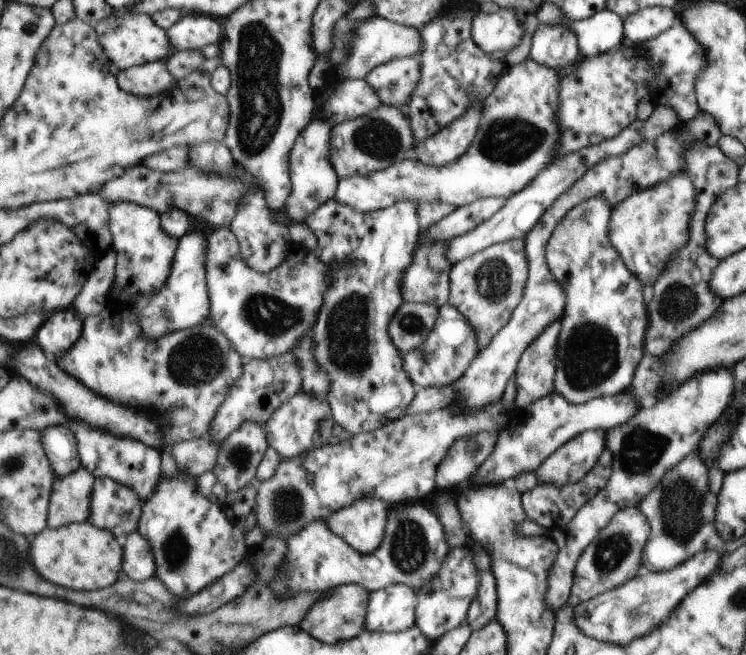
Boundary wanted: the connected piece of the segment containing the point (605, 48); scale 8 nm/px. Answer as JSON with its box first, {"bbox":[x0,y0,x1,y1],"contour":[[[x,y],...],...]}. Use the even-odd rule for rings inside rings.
{"bbox":[570,8,625,58],"contour":[[[607,8],[590,18],[574,21],[570,30],[578,38],[581,57],[594,58],[618,48],[625,41],[623,18]]]}

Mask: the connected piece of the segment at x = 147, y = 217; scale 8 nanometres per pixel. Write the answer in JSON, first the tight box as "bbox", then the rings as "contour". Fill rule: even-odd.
{"bbox":[111,201,181,307],"contour":[[[132,201],[112,204],[111,228],[114,234],[114,249],[118,254],[113,303],[129,307],[130,298],[138,298],[144,294],[154,296],[168,284],[168,280],[172,278],[181,240],[172,238],[168,231],[164,230],[160,212]]]}

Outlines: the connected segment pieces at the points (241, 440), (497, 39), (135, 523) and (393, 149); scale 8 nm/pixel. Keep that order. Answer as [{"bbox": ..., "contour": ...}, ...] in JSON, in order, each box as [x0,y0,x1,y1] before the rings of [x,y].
[{"bbox":[215,422,272,492],"contour":[[[246,422],[240,430],[234,432],[221,444],[220,460],[215,470],[220,482],[223,482],[230,492],[240,492],[252,483],[256,483],[260,465],[263,464],[268,449],[272,447],[266,427],[260,426],[258,422]]]},{"bbox":[471,9,524,55],"contour":[[[497,9],[494,14],[477,12],[471,22],[472,42],[487,55],[510,52],[524,36],[524,10]]]},{"bbox":[90,476,144,541],"contour":[[[111,476],[97,477],[90,522],[125,541],[140,528],[144,500],[134,488]]]},{"bbox":[331,105,414,178],"contour":[[[392,105],[378,106],[366,116],[333,125],[331,132],[331,163],[339,178],[368,176],[398,164],[413,154],[414,131],[406,114]]]}]

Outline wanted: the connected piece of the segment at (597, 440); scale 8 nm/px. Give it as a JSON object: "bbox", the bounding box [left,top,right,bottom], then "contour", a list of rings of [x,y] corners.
{"bbox":[536,430,607,488],"contour":[[[587,430],[561,446],[536,470],[538,484],[554,484],[558,488],[574,484],[584,478],[599,462],[607,448],[607,433],[604,430]]]}

